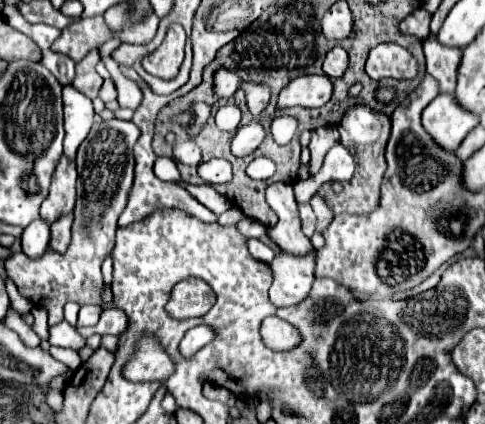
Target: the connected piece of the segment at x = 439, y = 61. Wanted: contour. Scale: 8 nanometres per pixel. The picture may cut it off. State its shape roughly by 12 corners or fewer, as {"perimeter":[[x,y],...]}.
{"perimeter":[[438,38],[422,44],[440,92],[454,92],[462,50]]}

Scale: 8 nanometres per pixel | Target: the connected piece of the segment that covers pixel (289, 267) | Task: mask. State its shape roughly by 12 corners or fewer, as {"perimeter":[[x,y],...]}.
{"perimeter":[[312,248],[304,256],[276,256],[270,302],[292,306],[314,282]]}

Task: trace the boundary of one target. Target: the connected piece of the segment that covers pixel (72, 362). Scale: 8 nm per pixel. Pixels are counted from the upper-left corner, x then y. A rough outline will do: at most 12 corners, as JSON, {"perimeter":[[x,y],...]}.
{"perimeter":[[50,348],[56,360],[70,370],[82,364],[80,354],[66,348]]}

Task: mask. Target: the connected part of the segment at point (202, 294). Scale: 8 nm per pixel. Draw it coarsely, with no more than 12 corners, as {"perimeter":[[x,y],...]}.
{"perimeter":[[198,278],[172,288],[166,304],[174,320],[204,316],[214,290]]}

